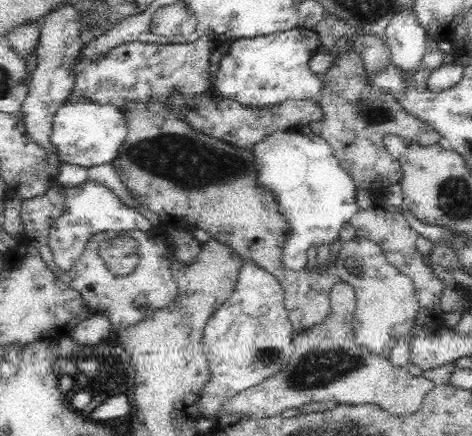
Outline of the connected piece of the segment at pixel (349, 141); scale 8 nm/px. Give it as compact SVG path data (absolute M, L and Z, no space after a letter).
M335 14L323 17L312 30L318 35L317 51L330 53L332 64L322 74L323 88L316 102L323 116L320 120L312 120L307 126L312 133L328 141L342 169L355 182L356 189L380 192L388 186L399 185L403 171L400 163L387 151L385 136L396 135L428 146L440 140L440 133L417 116L406 112L399 104L397 95L388 95L382 88L371 84L362 57L353 45L354 36L363 34L361 30L352 28Z

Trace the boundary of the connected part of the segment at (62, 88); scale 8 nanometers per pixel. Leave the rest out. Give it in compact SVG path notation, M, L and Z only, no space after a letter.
M74 6L58 7L43 18L44 28L38 32L37 46L38 68L31 76L28 94L22 103L19 115L22 117L29 137L46 149L49 156L59 158L57 148L52 144L53 118L58 109L64 105L68 94L74 86L75 76L71 72L76 54L80 51L80 12Z

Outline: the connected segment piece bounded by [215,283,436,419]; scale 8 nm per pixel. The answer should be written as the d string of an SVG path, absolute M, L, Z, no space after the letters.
M336 283L331 290L331 310L328 317L318 324L293 334L293 356L291 361L269 379L240 391L228 399L219 410L215 419L222 414L249 414L251 417L273 417L280 415L288 408L298 408L312 402L334 402L342 405L359 405L376 403L381 409L394 415L415 413L422 407L425 396L436 386L418 371L404 372L402 368L393 367L388 359L382 359L356 343L352 324L355 318L355 304L358 298L355 290L348 283Z

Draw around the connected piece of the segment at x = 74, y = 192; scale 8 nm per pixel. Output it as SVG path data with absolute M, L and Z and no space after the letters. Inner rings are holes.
M86 180L79 186L66 188L66 201L62 216L57 218L53 226L49 228L48 240L58 268L62 271L69 271L82 256L88 240L96 234L106 231L130 232L138 228L146 230L149 227L149 222L138 212L125 206L110 188L92 180Z

